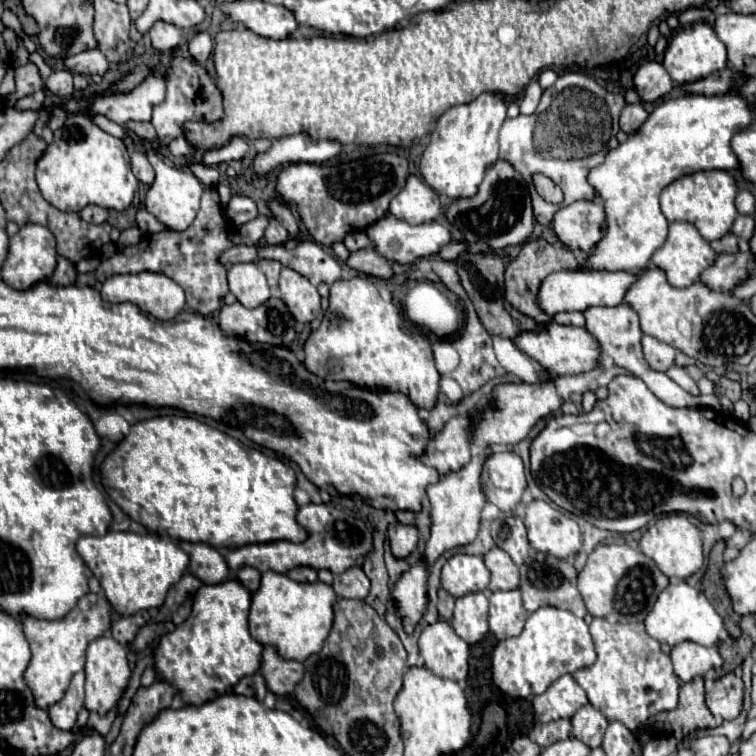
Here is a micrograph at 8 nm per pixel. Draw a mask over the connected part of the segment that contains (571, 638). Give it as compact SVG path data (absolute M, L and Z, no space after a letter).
M542 606L532 612L520 636L498 642L492 652L492 680L512 698L530 698L544 692L554 680L572 674L596 660L596 650L582 618L568 610Z

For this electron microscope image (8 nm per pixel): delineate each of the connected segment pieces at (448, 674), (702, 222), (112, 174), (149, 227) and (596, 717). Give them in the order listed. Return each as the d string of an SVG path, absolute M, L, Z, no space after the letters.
M438 620L422 630L418 638L424 666L440 678L464 680L468 676L468 644L454 632L450 622Z
M710 170L710 172L688 174L668 184L660 194L660 206L662 206L662 214L670 222L690 222L698 228L704 240L712 242L728 234L732 228L738 214L734 206L734 198L736 198L734 178L726 170Z
M84 112L68 116L64 126L54 132L54 142L36 164L36 182L42 196L64 212L80 212L88 204L118 212L126 210L140 184L132 174L124 142L100 130Z
M142 208L142 210L138 212L136 220L138 220L138 228L140 228L142 232L162 232L162 230L168 230L168 228L166 228L162 222L158 222L156 216L152 216L146 208Z
M592 704L582 706L572 716L572 736L576 736L578 740L582 740L590 748L596 748L596 746L602 744L604 728L606 726L608 726L608 720Z

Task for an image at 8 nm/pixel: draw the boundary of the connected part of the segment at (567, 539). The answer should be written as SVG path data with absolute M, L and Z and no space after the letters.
M534 500L526 506L524 524L528 540L536 552L566 560L576 556L582 548L578 524L544 500Z

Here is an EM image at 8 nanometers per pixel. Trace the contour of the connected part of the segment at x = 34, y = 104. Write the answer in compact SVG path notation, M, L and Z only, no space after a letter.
M34 92L34 94L26 96L26 98L20 98L14 106L18 110L38 110L42 104L44 104L44 92Z

